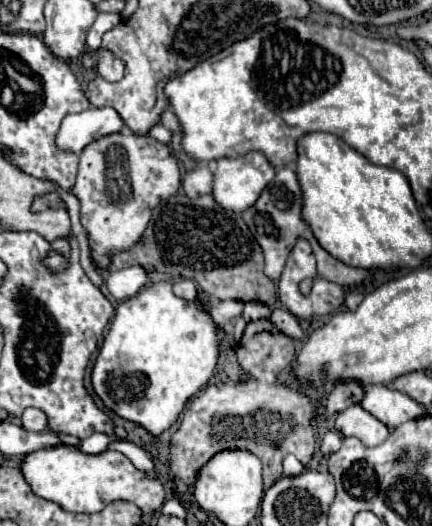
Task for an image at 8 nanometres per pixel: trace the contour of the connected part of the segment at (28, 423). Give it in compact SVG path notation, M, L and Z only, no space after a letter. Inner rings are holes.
M27 408L23 412L21 420L23 420L23 428L29 430L29 432L43 432L43 430L49 428L47 426L47 416L39 408Z

